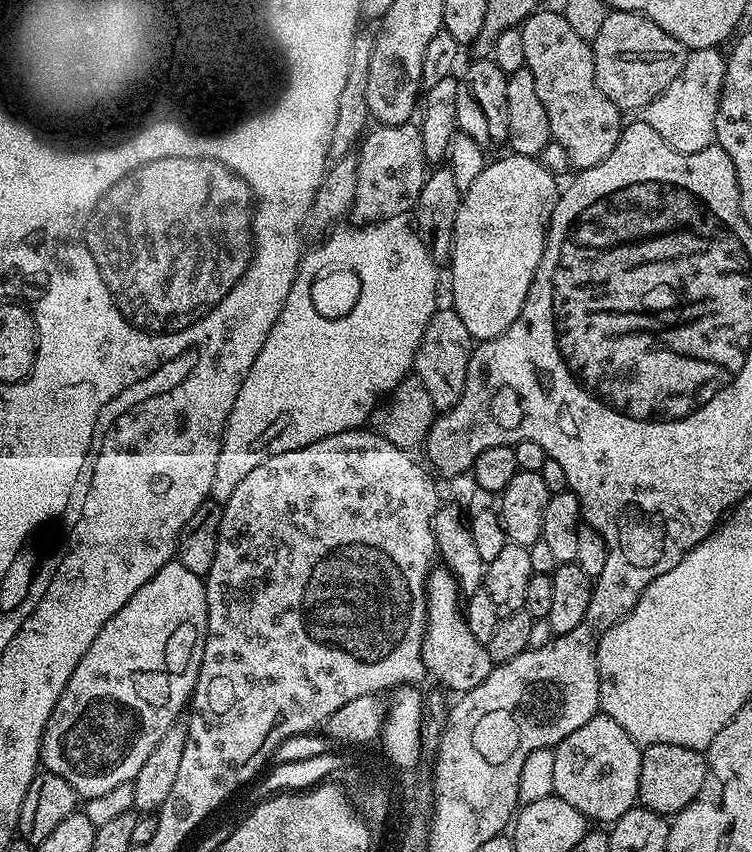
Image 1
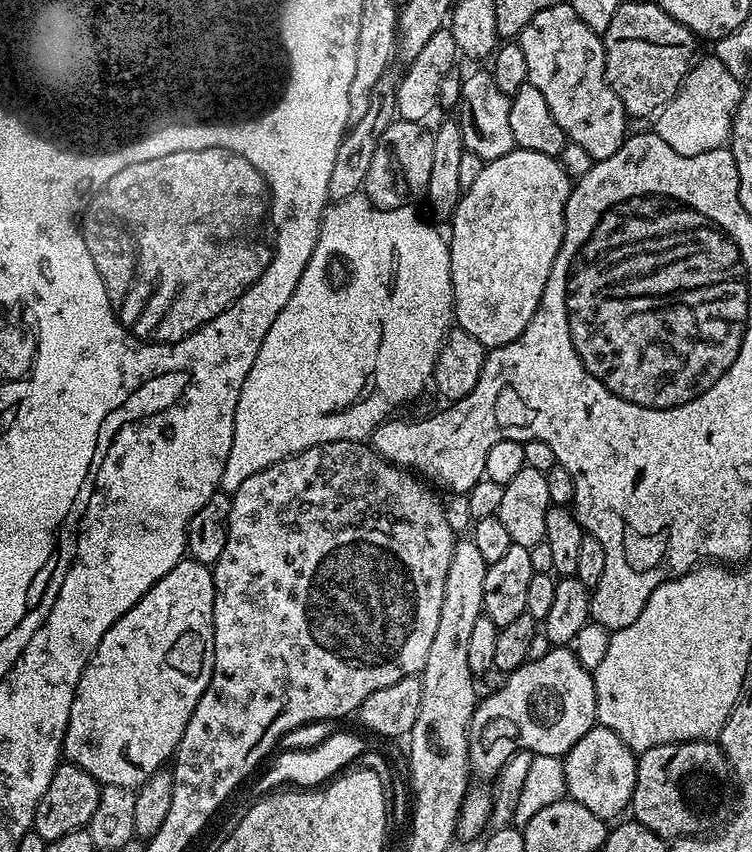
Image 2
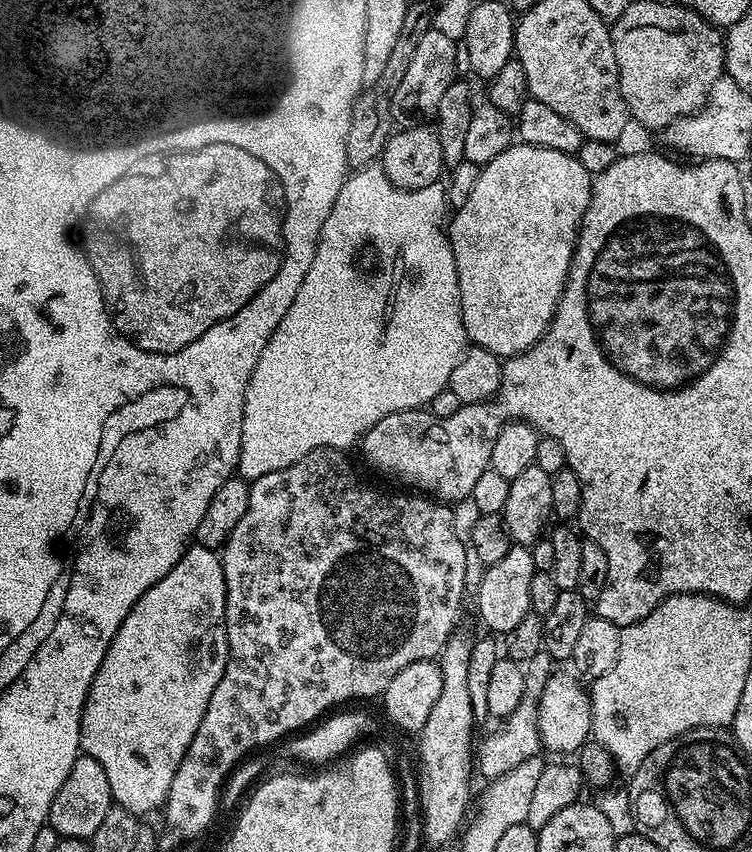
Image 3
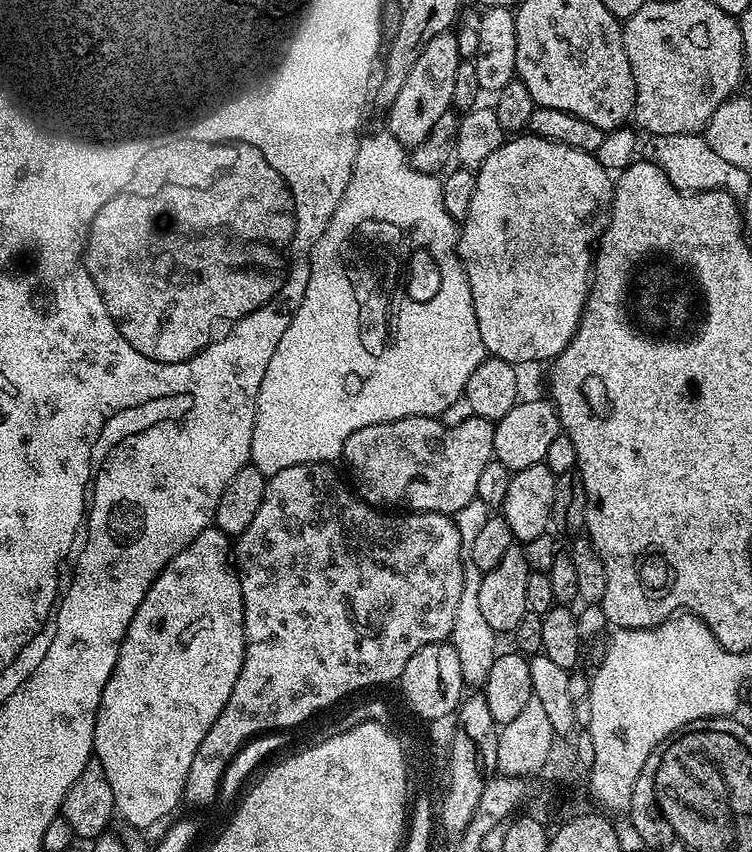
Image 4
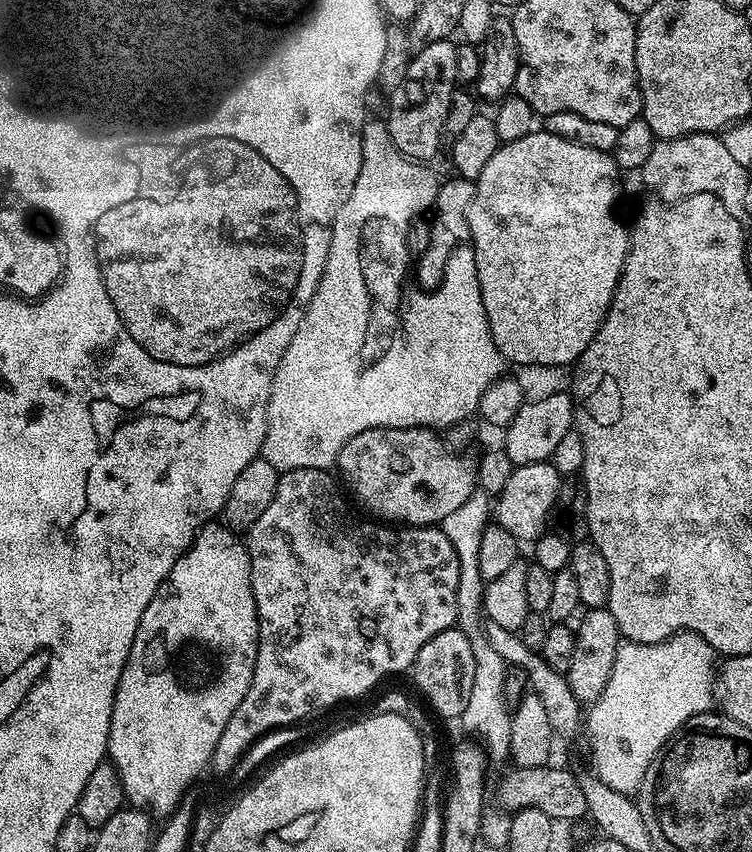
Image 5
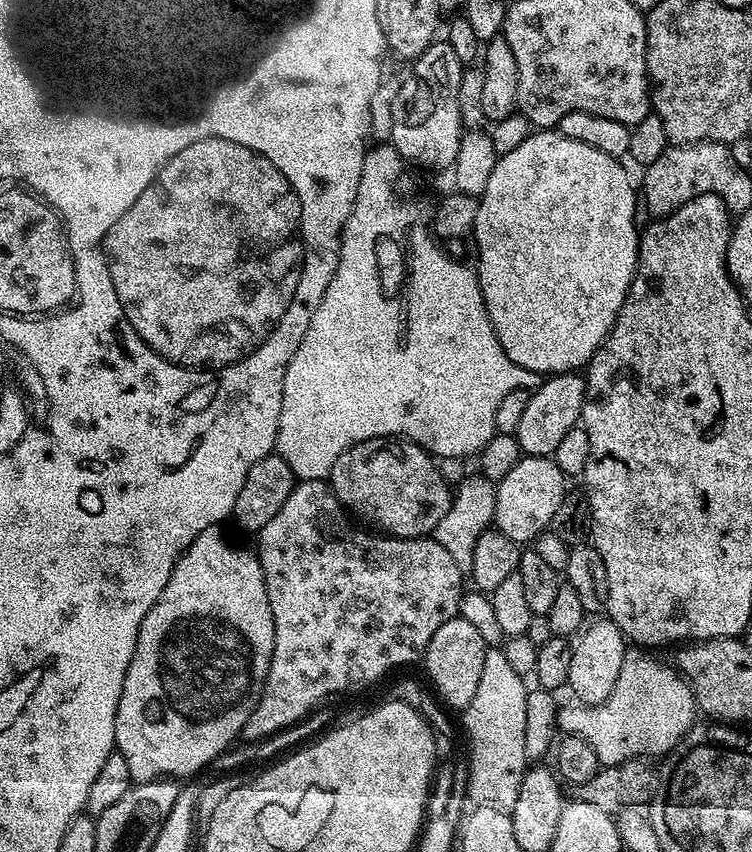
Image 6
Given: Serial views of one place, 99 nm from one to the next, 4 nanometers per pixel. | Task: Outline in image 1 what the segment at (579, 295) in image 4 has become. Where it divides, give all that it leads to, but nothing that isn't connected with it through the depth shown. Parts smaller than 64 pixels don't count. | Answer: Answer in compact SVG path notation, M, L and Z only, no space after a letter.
M507 154L501 160L485 163L482 174L478 174L477 180L469 188L463 189L458 206L458 218L454 218L454 234L452 235L452 254L450 265L452 264L452 301L451 307L462 318L462 323L466 325L466 330L470 330L473 341L479 342L489 340L498 334L502 334L518 318L522 306L526 302L526 294L530 290L530 282L534 282L534 274L538 270L538 262L542 262L544 253L544 239L548 237L548 223L554 214L554 206L558 195L557 177L551 176L544 167L540 165L539 159L534 156L517 156Z

